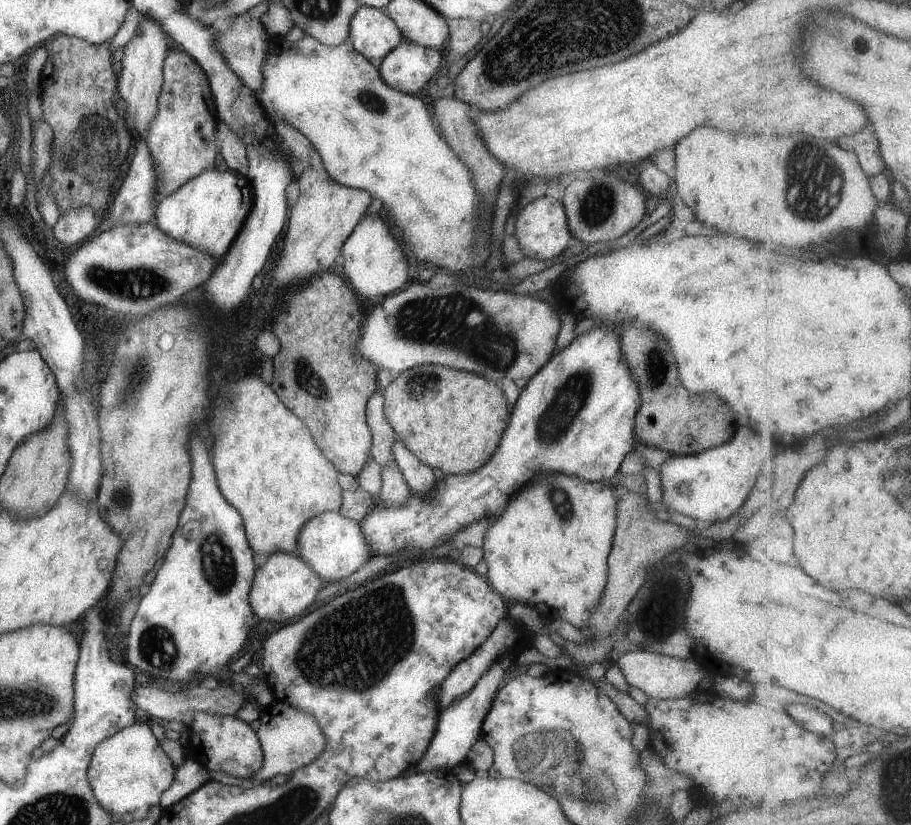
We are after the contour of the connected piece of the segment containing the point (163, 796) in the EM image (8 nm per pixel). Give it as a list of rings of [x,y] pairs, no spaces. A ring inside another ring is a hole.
[[[184,756],[184,761],[174,769],[173,782],[160,794],[158,806],[170,807],[174,802],[185,798],[210,780],[208,770],[191,757]]]

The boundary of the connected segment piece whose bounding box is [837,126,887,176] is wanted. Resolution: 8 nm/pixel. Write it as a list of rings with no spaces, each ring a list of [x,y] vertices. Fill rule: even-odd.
[[[867,126],[861,132],[841,137],[837,143],[843,150],[857,155],[867,176],[885,172],[887,165],[881,156],[878,138],[871,126]]]

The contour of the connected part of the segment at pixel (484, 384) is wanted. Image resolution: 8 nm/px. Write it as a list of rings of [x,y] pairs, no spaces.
[[[415,365],[397,374],[396,378],[381,389],[383,410],[388,425],[397,437],[416,457],[430,469],[437,468],[445,475],[463,474],[483,466],[494,453],[508,425],[510,412],[499,385],[443,366]]]

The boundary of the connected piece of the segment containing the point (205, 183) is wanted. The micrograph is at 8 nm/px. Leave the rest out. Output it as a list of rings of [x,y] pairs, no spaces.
[[[207,168],[190,178],[168,197],[156,204],[153,225],[167,237],[221,258],[243,226],[252,207],[249,178],[241,178],[231,171],[222,172]]]

